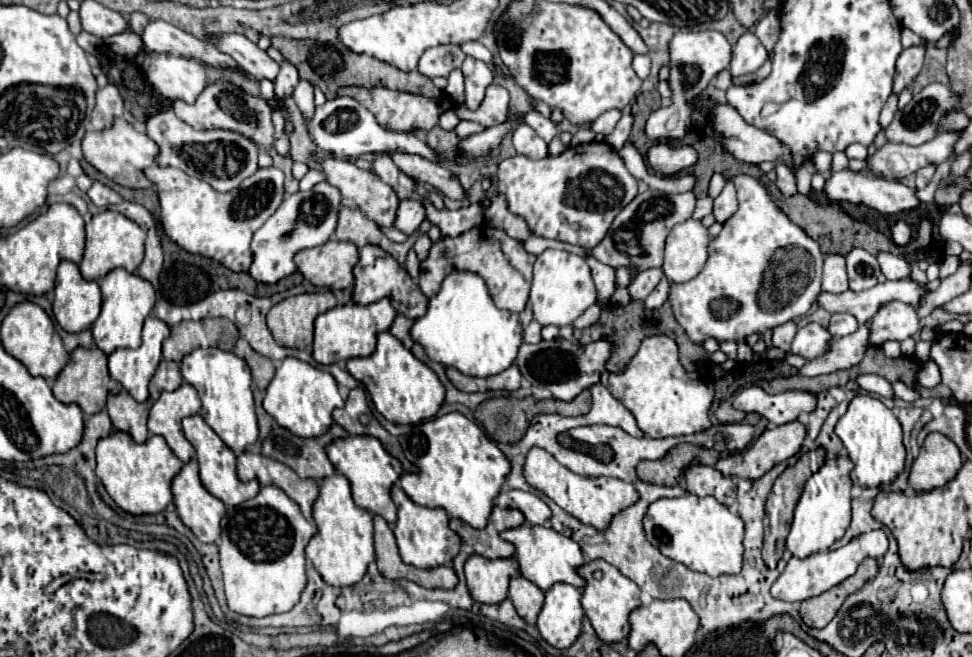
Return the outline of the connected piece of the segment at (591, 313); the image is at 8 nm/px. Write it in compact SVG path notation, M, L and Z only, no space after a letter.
M591 305L581 317L577 317L577 319L573 321L573 327L575 327L575 329L587 329L587 327L593 327L593 325L597 323L597 319L599 319L599 311L601 311L599 305Z

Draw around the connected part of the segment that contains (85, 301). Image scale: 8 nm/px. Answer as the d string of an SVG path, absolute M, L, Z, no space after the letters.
M61 261L55 281L53 315L67 333L81 333L93 325L101 309L101 291L95 281L85 281L71 261Z

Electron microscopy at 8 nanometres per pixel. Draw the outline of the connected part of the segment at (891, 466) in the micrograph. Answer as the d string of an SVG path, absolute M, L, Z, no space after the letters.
M857 395L851 403L847 413L839 419L835 427L837 437L843 441L849 459L853 461L851 481L859 487L881 487L889 485L897 479L897 475L903 471L905 463L905 445L903 445L903 433L897 417L891 409L887 409L879 399Z

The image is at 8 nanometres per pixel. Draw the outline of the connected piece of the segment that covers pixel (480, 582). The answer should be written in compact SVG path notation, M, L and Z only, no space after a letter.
M471 555L465 563L467 587L477 603L501 603L507 599L509 579L517 575L519 563L515 557L485 559L481 555Z

